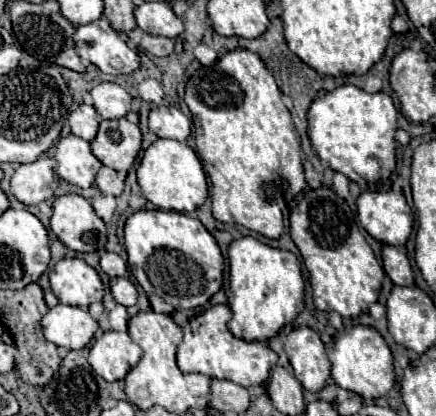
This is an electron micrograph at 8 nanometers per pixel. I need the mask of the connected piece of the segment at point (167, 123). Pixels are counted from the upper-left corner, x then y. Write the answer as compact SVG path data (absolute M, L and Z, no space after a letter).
M157 106L149 114L149 130L159 138L185 142L185 138L191 134L191 122L175 106Z

